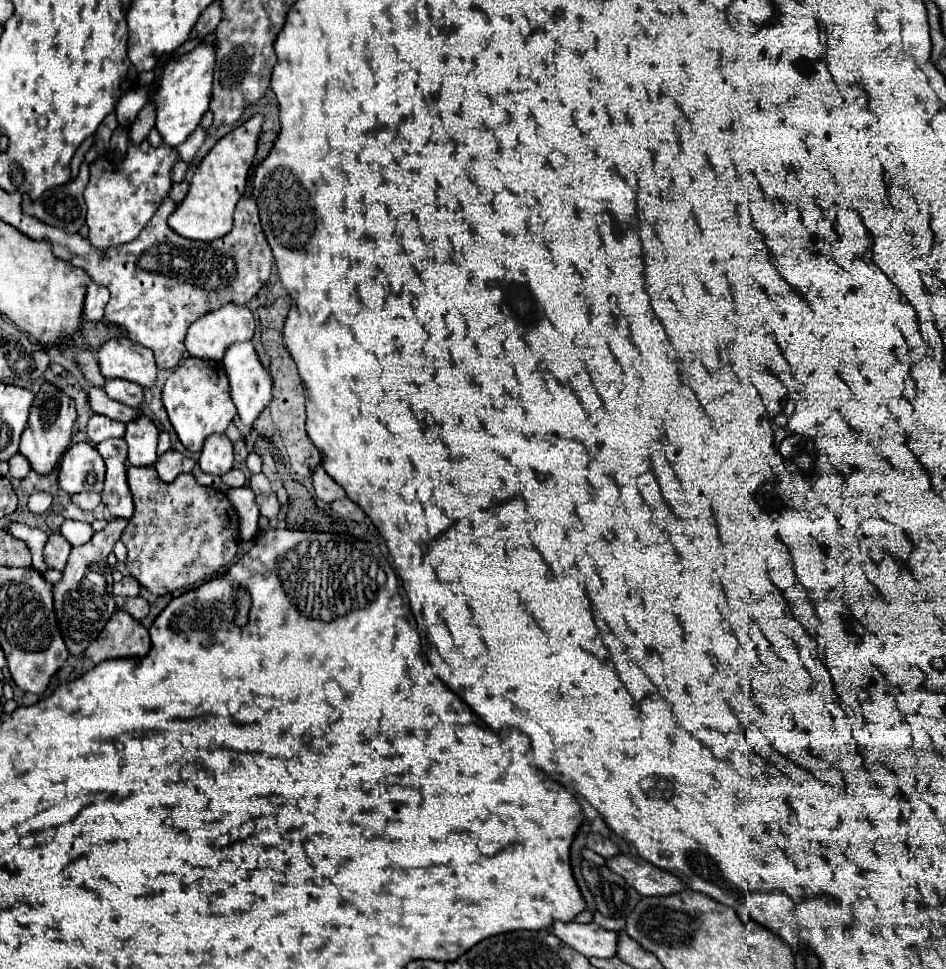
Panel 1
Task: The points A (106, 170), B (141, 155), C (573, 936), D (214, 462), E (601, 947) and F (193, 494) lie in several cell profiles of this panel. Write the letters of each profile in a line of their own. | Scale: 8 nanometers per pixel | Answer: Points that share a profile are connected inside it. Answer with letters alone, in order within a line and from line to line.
A B
C E
D
F

